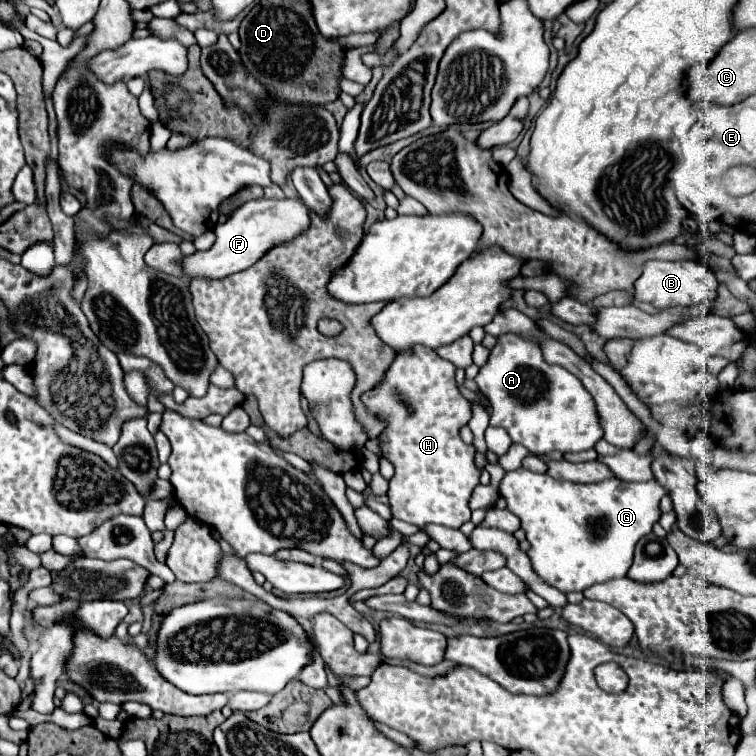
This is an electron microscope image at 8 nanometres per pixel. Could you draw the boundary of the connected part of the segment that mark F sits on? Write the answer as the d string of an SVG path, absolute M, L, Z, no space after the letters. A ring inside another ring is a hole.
M266 198L252 200L252 202L246 202L244 206L240 206L238 210L234 210L226 222L216 224L216 228L214 228L216 242L210 250L204 250L204 252L198 250L190 256L182 256L178 266L182 268L182 272L188 280L194 280L194 278L220 280L234 272L246 270L276 244L292 240L292 236L306 230L308 224L310 224L308 206L300 198L294 198L294 200L288 200L288 198L284 198L284 200L266 200Z

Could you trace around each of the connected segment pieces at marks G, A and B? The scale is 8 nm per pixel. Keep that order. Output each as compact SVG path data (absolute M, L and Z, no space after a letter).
M526 468L506 472L500 482L500 496L506 500L508 510L520 518L520 528L526 532L526 540L530 542L528 558L534 572L546 584L562 592L582 592L592 584L626 576L628 568L632 566L636 542L652 532L652 526L662 514L660 498L664 494L668 494L666 488L662 488L656 480L630 484L618 478L610 478L596 484L574 484L566 480L556 480L546 473L531 472Z
M514 334L500 336L490 352L488 362L480 368L476 376L476 384L482 392L486 392L492 404L490 426L502 426L512 438L512 442L526 446L532 454L544 454L550 450L560 450L564 454L590 450L604 434L604 430L600 430L600 420L596 418L596 402L592 402L588 390L584 390L582 382L568 370L556 364L546 364L534 340L518 338Z
M648 260L642 268L642 276L634 282L634 298L642 302L650 302L660 310L674 308L674 306L696 306L704 302L714 302L718 298L718 282L714 272L702 262Z

